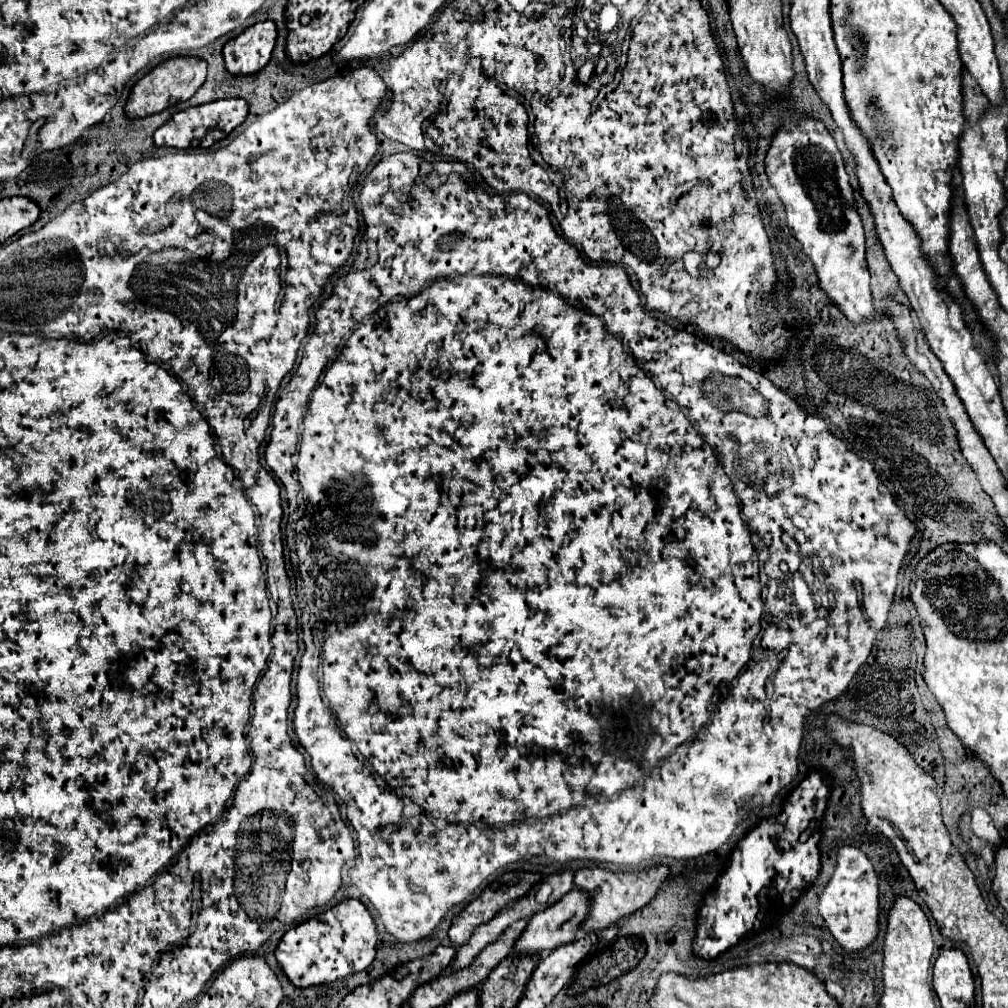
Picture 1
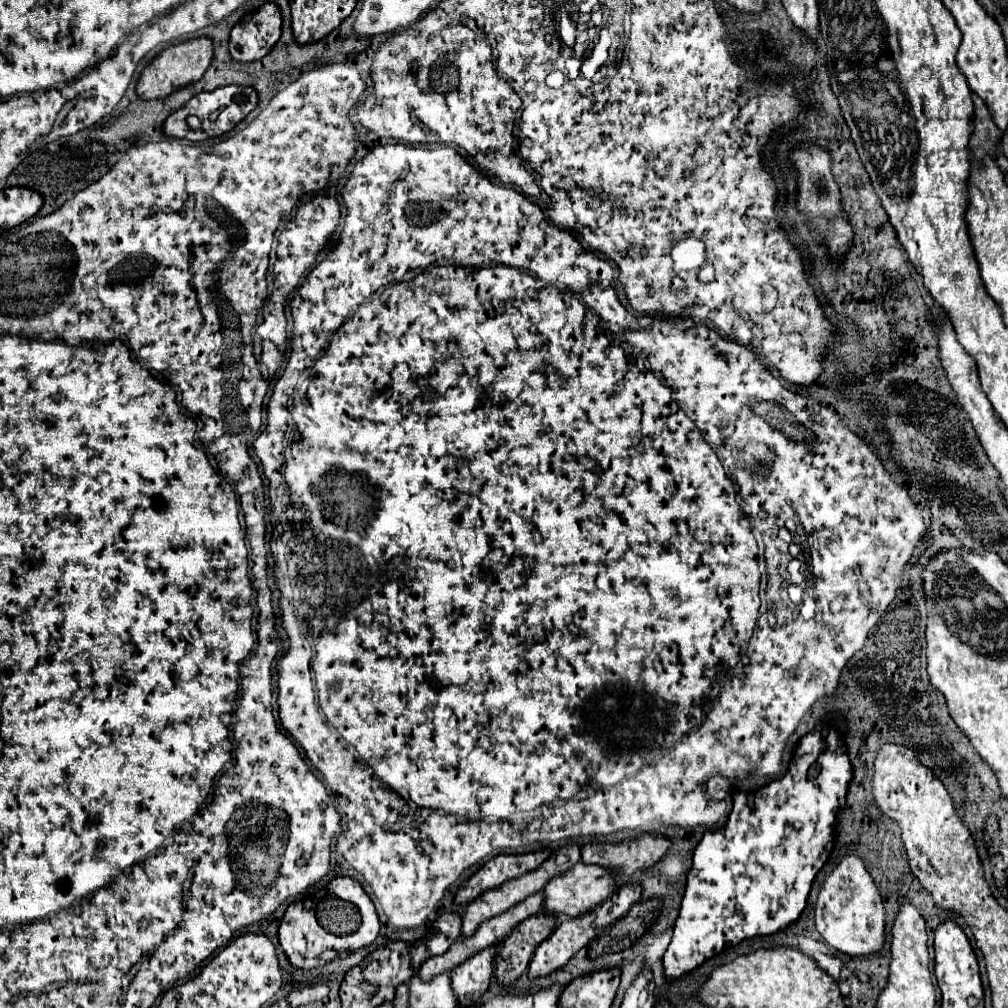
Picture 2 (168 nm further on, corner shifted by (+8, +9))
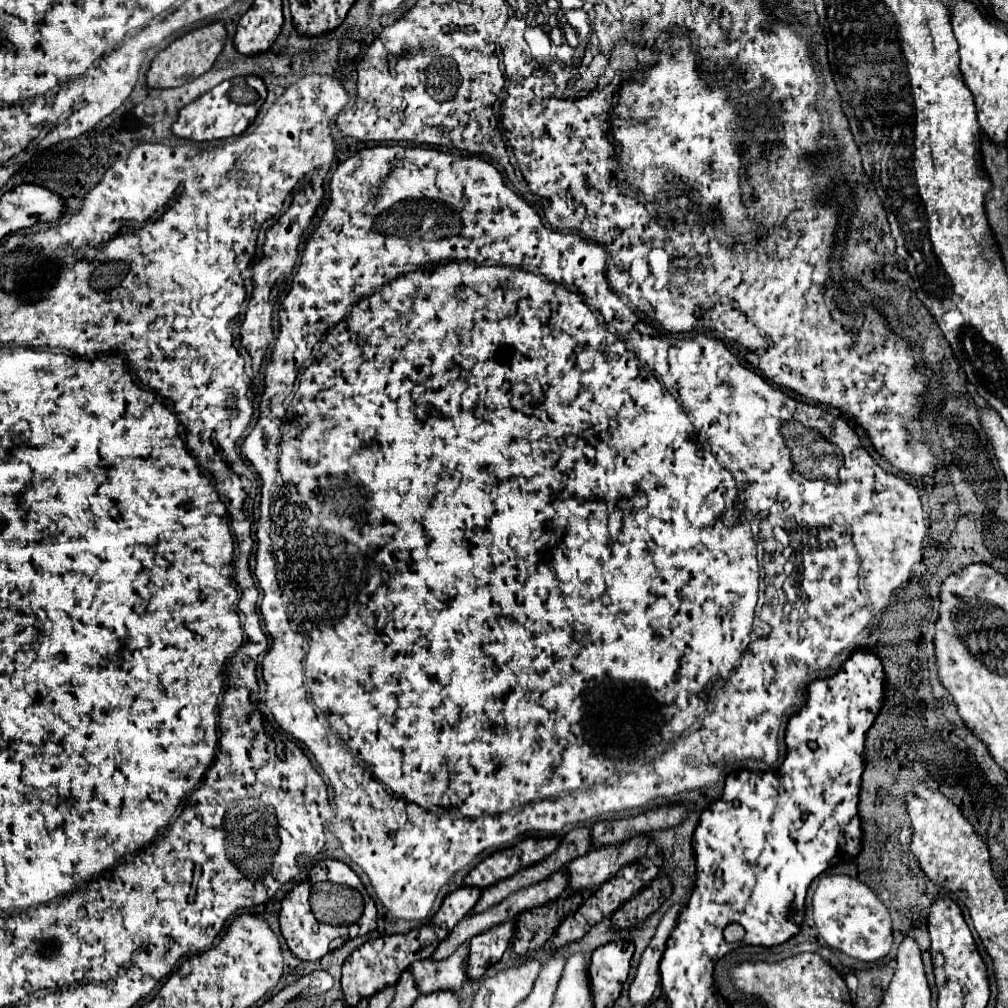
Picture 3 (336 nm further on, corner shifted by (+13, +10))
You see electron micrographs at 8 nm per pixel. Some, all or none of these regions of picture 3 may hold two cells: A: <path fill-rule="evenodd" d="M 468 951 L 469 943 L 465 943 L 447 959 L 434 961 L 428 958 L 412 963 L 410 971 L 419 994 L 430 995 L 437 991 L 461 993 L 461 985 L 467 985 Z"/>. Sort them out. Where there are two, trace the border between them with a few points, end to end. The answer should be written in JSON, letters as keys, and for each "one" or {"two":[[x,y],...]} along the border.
{"A":"one"}

